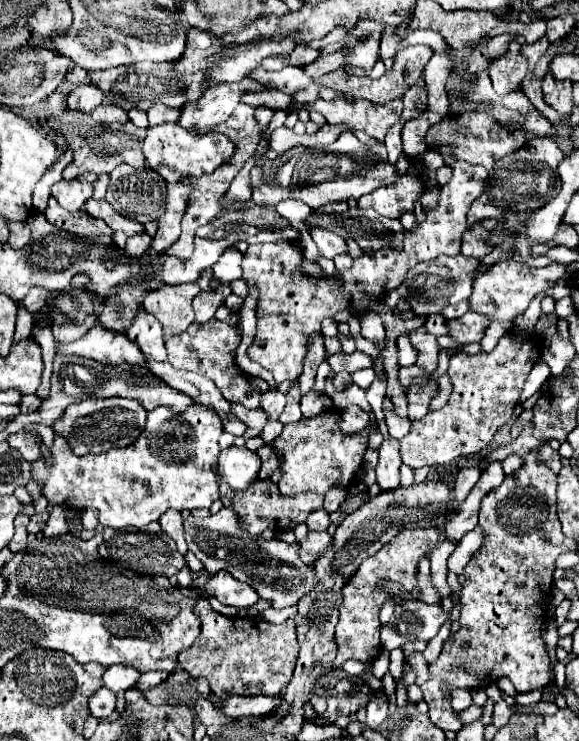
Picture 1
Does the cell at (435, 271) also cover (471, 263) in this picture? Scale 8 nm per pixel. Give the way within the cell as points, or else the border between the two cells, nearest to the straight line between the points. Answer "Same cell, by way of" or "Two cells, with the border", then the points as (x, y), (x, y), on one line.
Same cell, by way of (445, 275)

